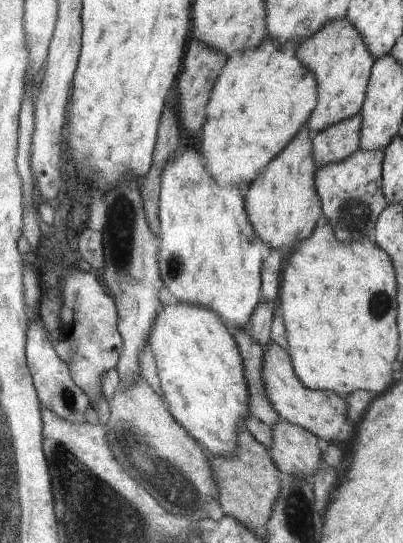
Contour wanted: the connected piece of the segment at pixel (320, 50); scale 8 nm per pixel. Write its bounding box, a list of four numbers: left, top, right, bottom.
[300,17,375,132]

